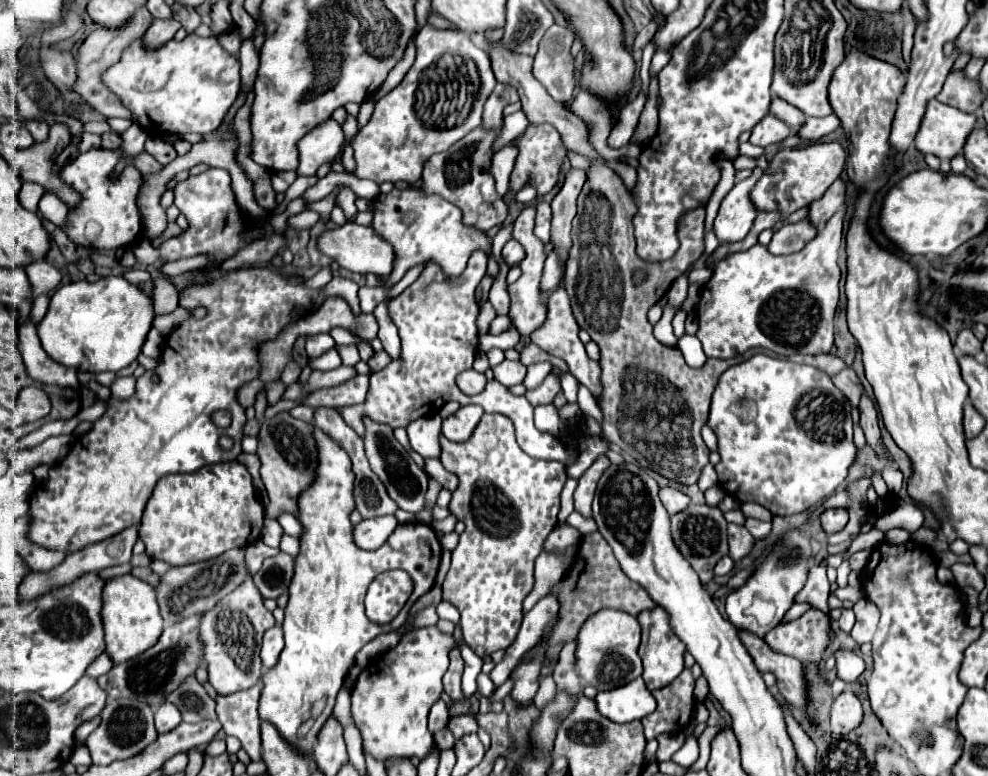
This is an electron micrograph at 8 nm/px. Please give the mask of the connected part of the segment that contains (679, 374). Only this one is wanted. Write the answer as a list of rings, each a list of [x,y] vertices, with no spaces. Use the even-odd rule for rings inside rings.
[[[494,49],[490,57],[496,79],[518,91],[526,117],[532,123],[554,125],[562,135],[564,145],[590,161],[586,183],[578,197],[578,213],[572,221],[572,249],[566,261],[566,293],[576,323],[580,329],[588,331],[592,341],[600,347],[600,379],[604,387],[600,397],[600,409],[604,413],[602,435],[626,455],[634,457],[642,469],[652,469],[672,481],[692,485],[708,463],[710,451],[700,437],[700,429],[708,421],[710,397],[718,377],[732,365],[732,361],[708,359],[700,369],[688,367],[678,347],[668,347],[652,335],[652,325],[648,323],[646,313],[664,297],[690,263],[700,259],[704,251],[704,209],[694,209],[694,213],[682,217],[678,229],[680,249],[670,261],[644,263],[634,251],[632,217],[636,209],[632,195],[622,179],[606,165],[606,159],[592,147],[590,125],[546,93],[542,83],[532,75],[532,57],[506,53],[504,49]],[[634,271],[646,273],[646,279],[640,285],[634,283]]]

